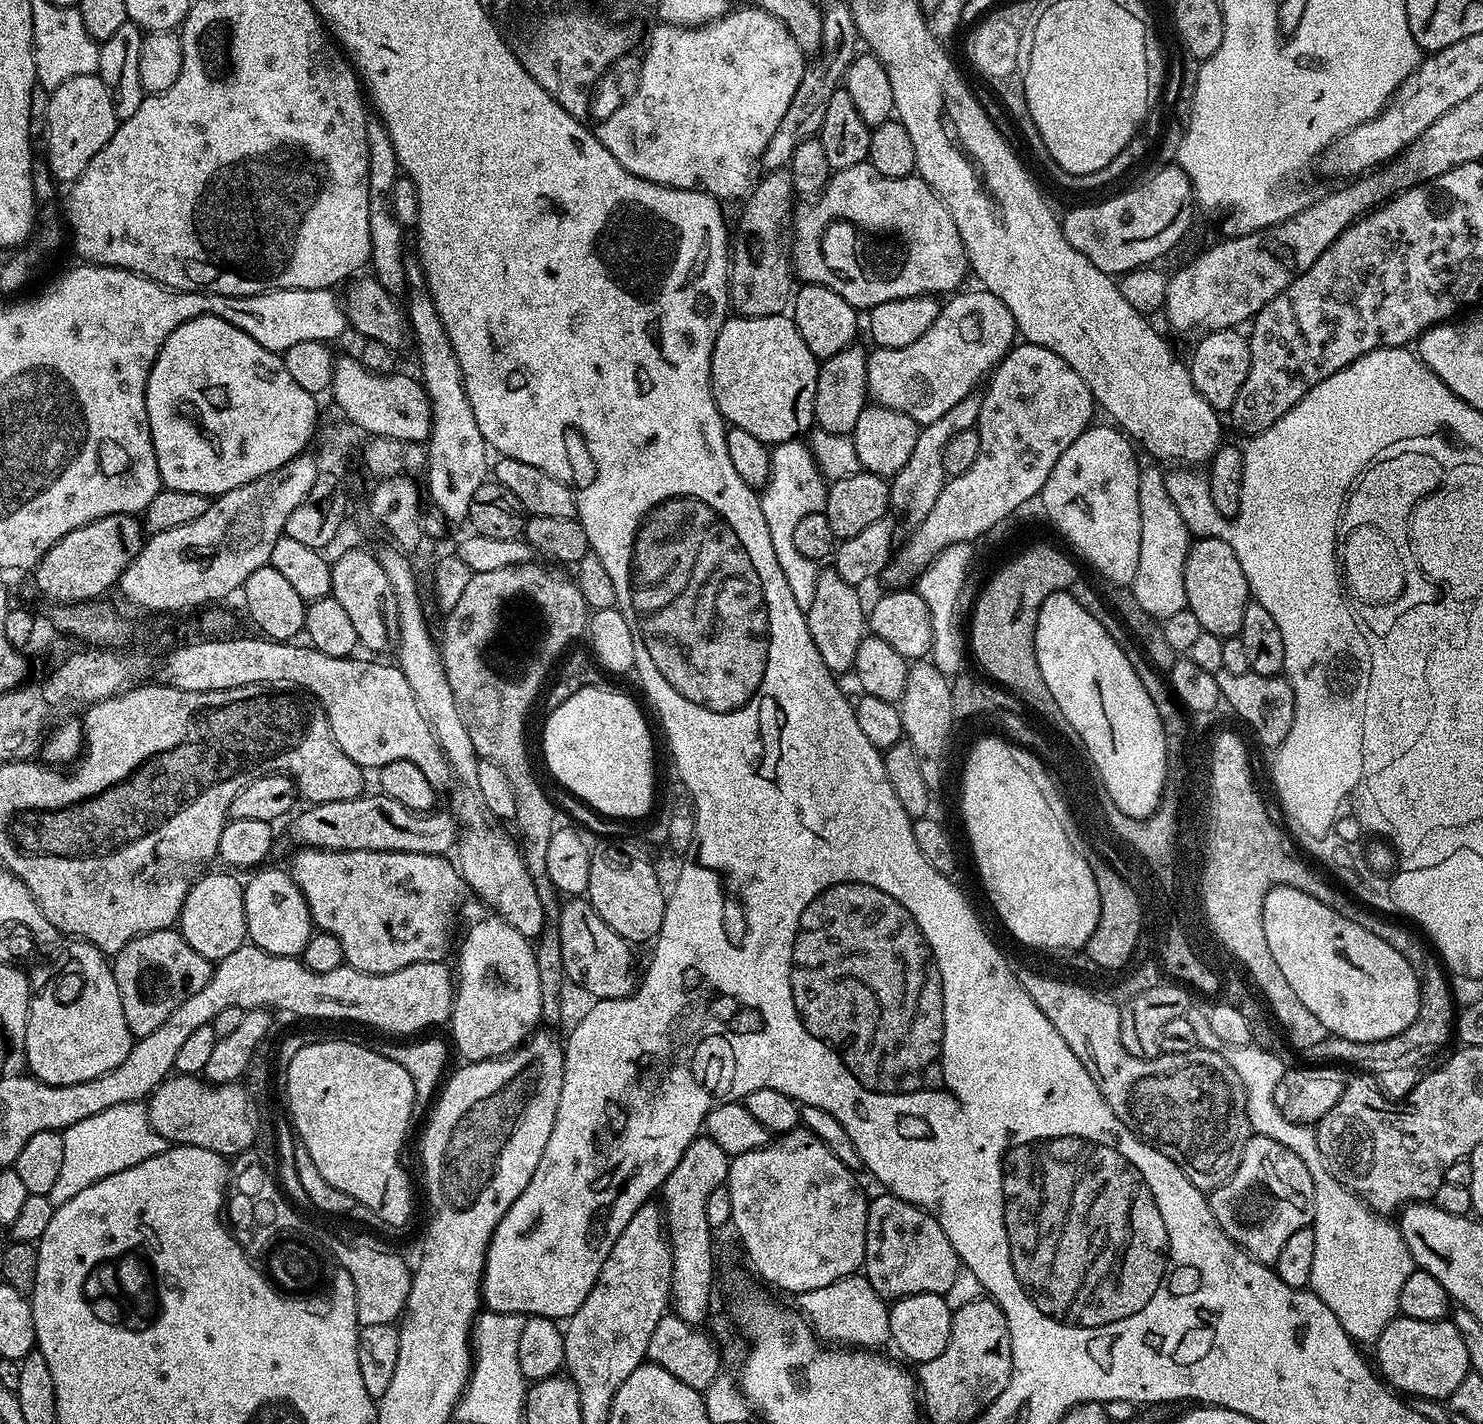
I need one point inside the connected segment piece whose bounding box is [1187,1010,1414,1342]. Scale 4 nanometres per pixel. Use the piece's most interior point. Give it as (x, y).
(1361, 1261)

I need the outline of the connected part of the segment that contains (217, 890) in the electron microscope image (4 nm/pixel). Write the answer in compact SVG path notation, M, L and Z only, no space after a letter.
M231 871L212 872L188 889L188 897L180 911L178 931L181 936L202 954L202 958L219 962L226 954L234 954L248 940L246 910L244 909L244 884L236 881Z

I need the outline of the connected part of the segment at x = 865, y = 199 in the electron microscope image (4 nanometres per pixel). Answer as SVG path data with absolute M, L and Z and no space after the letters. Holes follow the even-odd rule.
M867 162L841 168L833 171L823 192L809 204L812 205L805 212L797 211L794 216L790 259L795 275L799 279L801 276L804 284L821 284L842 294L842 298L846 298L846 302L850 302L854 309L867 310L882 302L911 296L941 294L940 292L952 294L963 285L960 283L963 282L964 275L969 275L968 255L958 234L958 226L954 226L954 218L950 218L950 209L936 197L935 190L925 180L920 179L919 175L886 178L878 174L878 170L874 170L874 166ZM839 220L852 224L856 232L873 232L876 235L872 240L873 246L876 247L872 252L872 273L844 273L838 261L828 260L827 254L824 253L824 231Z

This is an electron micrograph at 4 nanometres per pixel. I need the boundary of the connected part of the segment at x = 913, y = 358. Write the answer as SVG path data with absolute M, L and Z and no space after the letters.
M983 290L964 291L957 291L949 299L953 300L941 307L938 318L934 318L934 326L930 326L930 330L926 330L926 334L922 334L918 342L910 342L910 346L901 348L873 347L868 352L868 395L875 403L890 410L898 410L914 418L921 426L935 422L942 418L942 414L946 414L946 410L951 410L958 402L962 402L962 398L977 391L976 383L980 379L983 381L1012 351L1017 343L1018 333L1010 310L1006 310L1004 303L994 298L994 294Z

